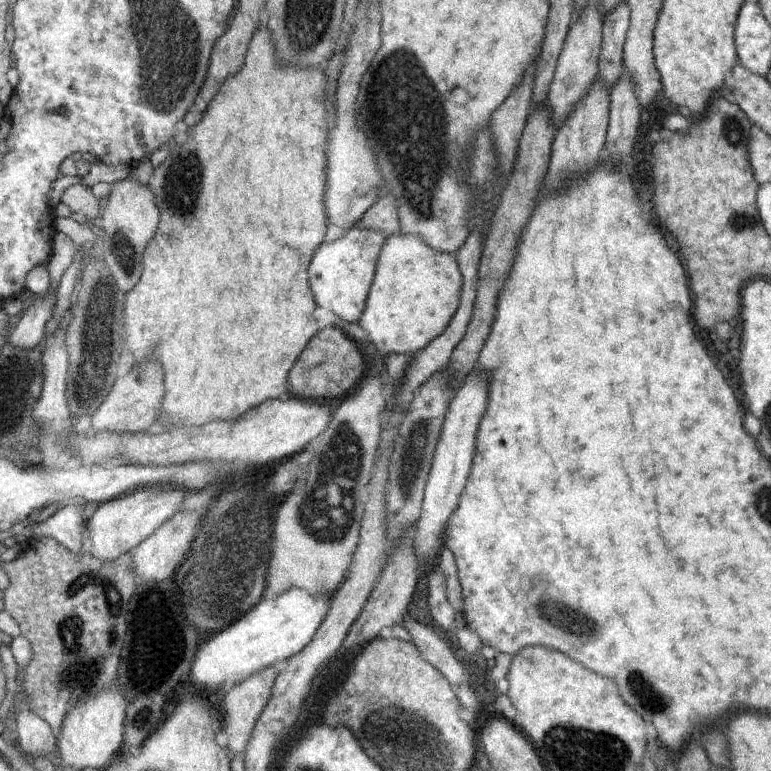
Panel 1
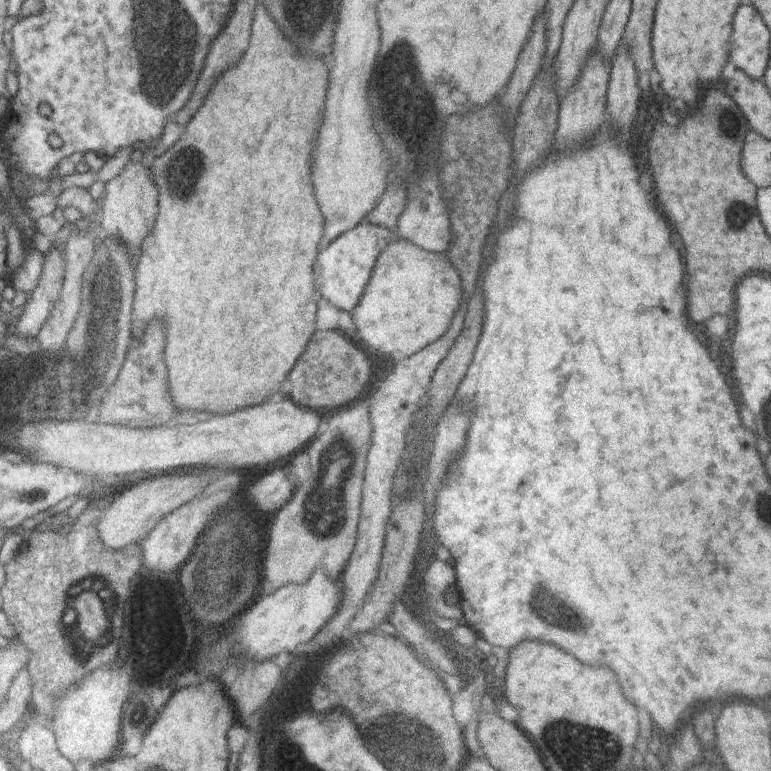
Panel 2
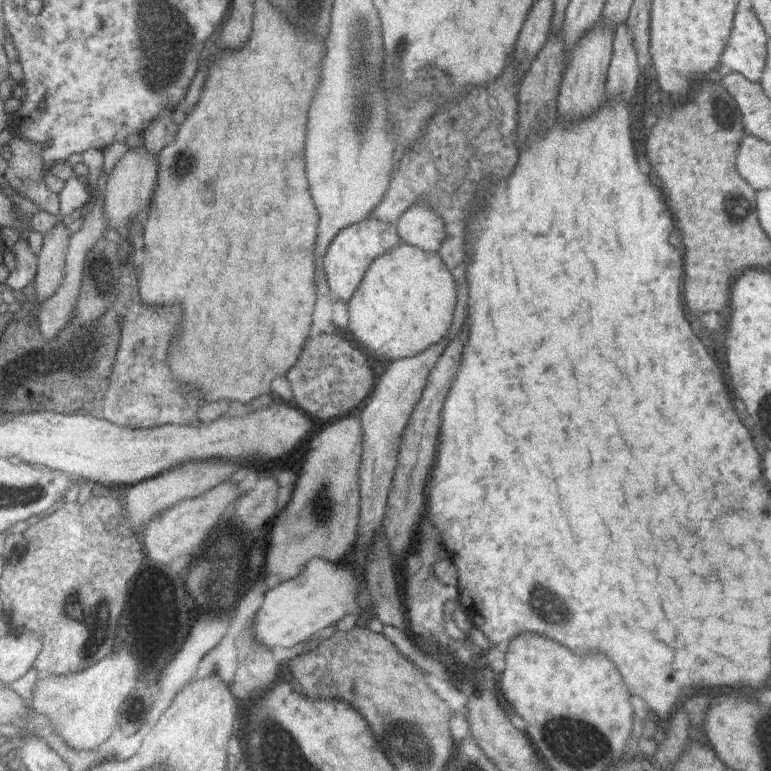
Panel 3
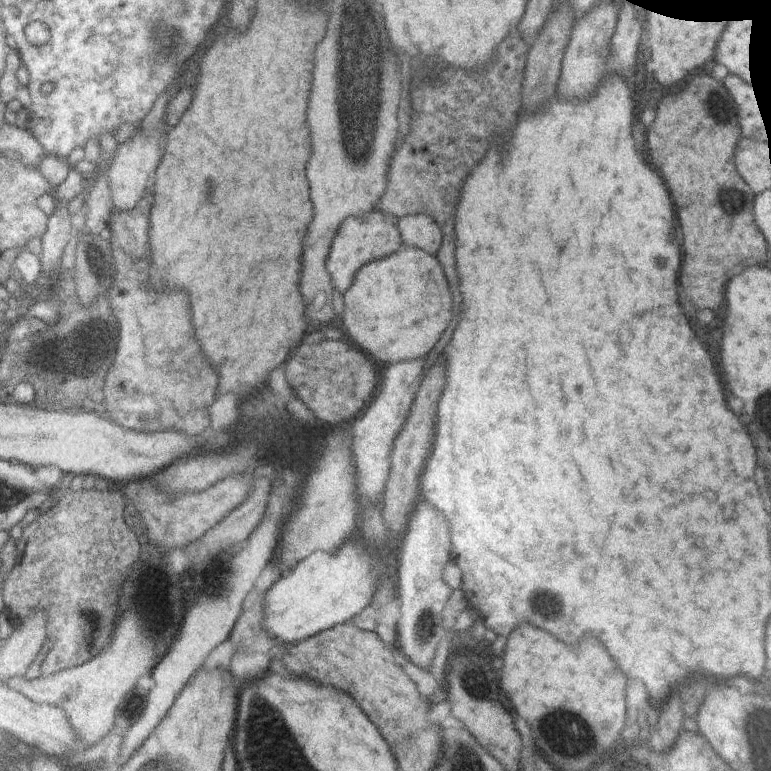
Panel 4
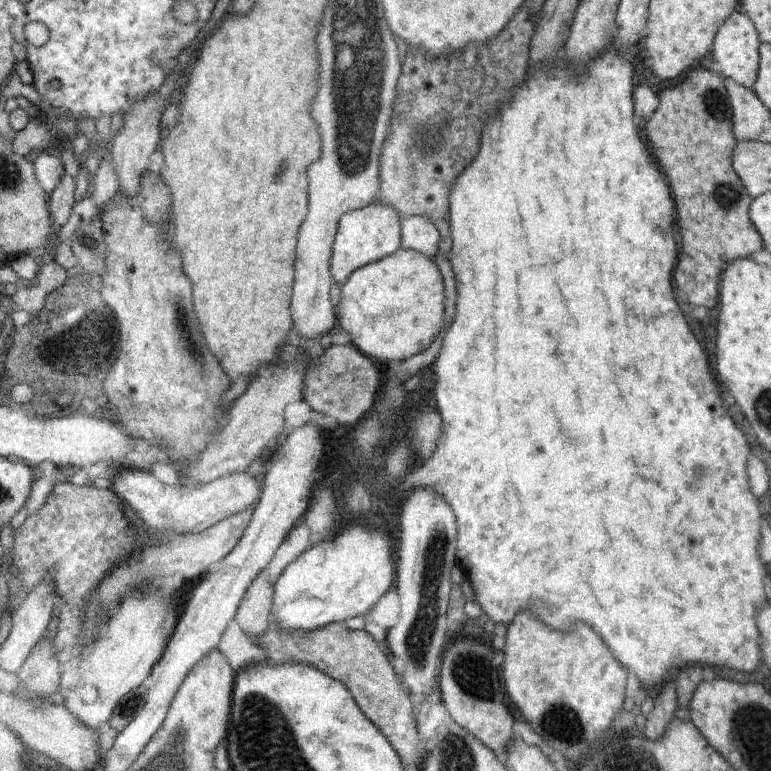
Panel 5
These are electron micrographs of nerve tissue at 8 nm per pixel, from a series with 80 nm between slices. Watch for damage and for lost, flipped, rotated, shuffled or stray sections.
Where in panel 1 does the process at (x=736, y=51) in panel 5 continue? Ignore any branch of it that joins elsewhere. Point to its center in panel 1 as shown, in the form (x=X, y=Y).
(x=755, y=37)

